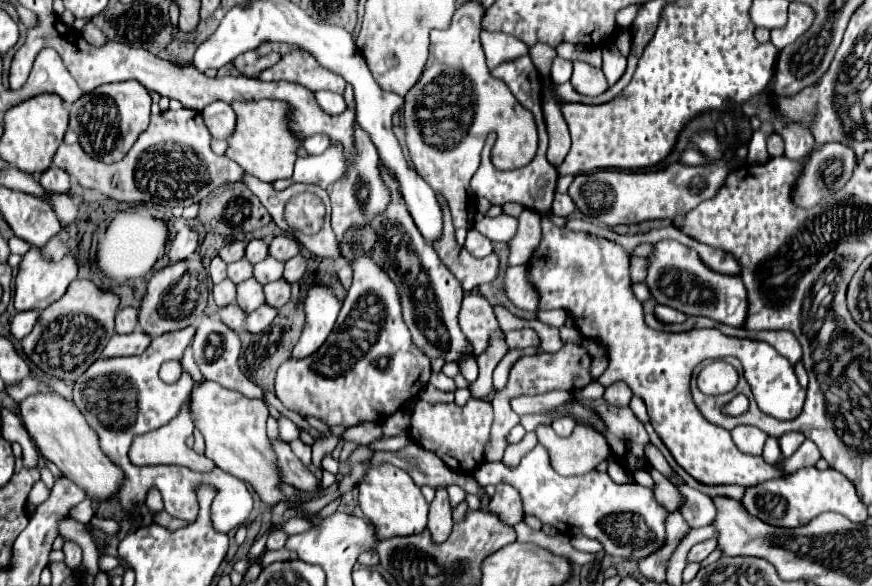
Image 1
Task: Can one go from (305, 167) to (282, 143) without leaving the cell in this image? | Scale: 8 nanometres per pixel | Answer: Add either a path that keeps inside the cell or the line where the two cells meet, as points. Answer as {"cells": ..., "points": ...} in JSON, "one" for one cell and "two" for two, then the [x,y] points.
{"cells":"two","points":[[273,183],[273,181],[276,180],[285,180],[289,179],[289,177],[292,177],[296,160],[299,158]]}

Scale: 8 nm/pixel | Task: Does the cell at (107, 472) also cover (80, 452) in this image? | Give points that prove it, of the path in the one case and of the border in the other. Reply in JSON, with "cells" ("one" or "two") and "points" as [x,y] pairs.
{"cells":"one","points":[[89,468]]}

